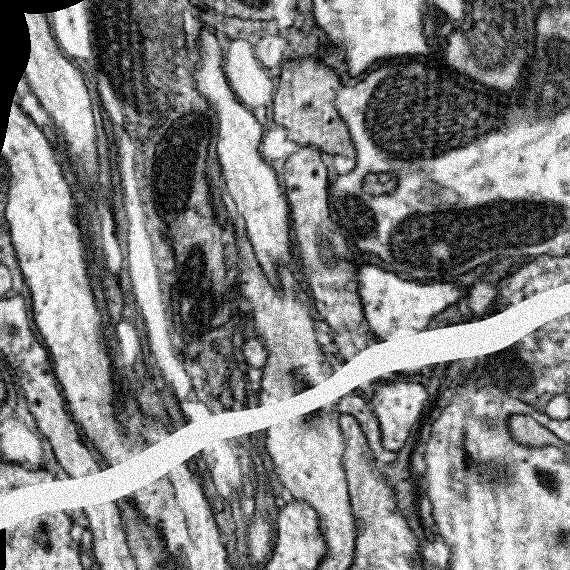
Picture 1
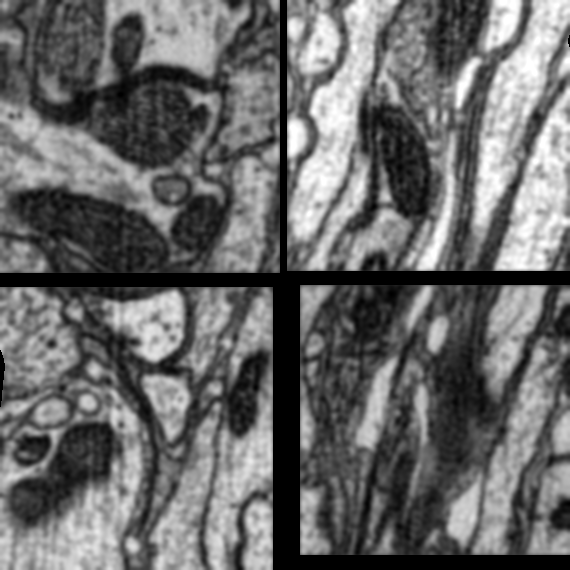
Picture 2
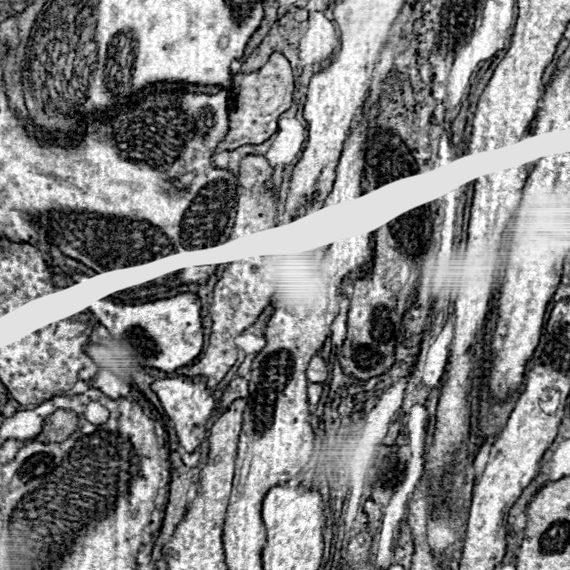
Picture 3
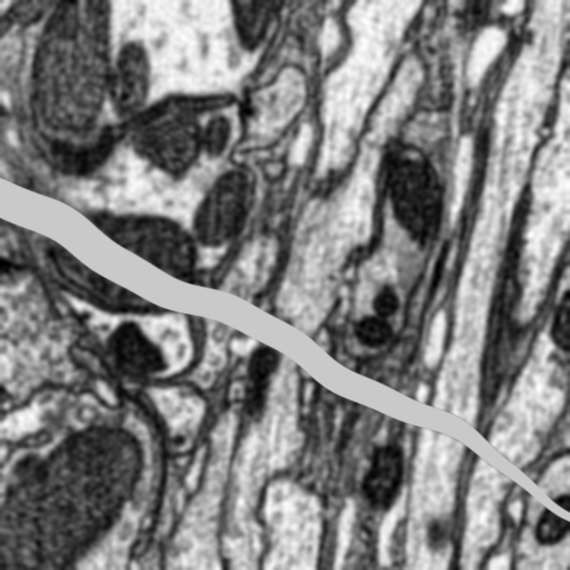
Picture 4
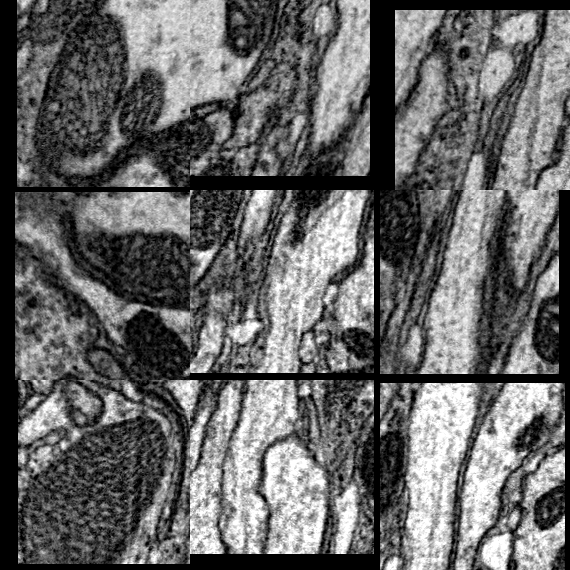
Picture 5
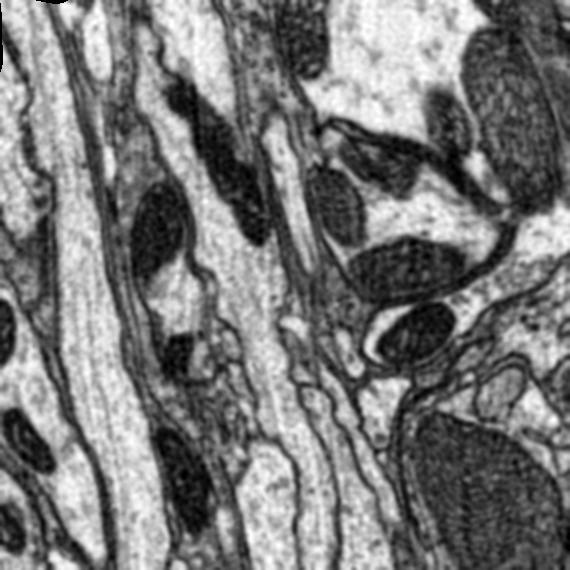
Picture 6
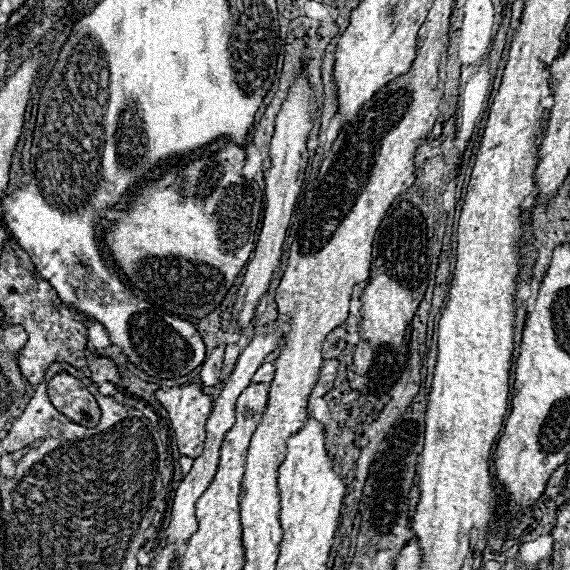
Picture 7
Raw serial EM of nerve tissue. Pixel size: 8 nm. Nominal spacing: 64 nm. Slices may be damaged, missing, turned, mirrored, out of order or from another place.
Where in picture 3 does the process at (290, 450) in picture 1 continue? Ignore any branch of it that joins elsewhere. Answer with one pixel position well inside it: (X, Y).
(277, 445)

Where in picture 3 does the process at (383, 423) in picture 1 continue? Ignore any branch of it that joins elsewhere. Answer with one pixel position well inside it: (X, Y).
(187, 402)

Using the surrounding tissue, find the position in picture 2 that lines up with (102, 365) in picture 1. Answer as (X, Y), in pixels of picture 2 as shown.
(468, 358)

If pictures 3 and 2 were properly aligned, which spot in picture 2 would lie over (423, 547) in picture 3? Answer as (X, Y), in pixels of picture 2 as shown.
(443, 533)

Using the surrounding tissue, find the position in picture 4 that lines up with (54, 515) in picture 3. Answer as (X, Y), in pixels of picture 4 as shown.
(48, 512)

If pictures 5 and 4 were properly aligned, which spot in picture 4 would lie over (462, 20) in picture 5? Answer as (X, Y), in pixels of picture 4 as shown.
(450, 0)

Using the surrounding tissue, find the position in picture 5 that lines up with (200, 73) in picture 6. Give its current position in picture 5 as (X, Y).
(365, 51)

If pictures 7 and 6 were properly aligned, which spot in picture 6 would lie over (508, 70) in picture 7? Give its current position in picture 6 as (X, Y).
(64, 87)

